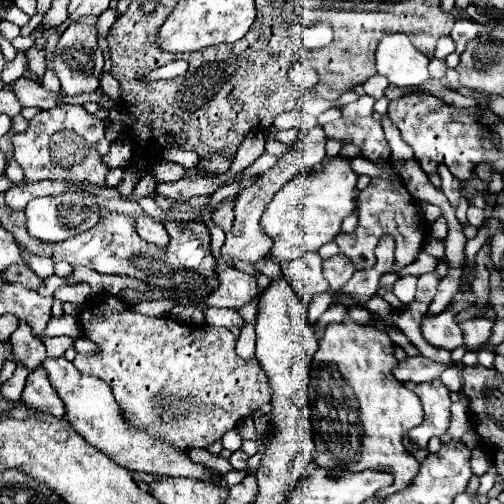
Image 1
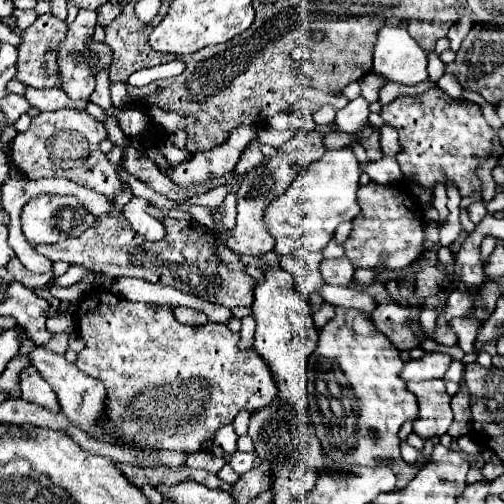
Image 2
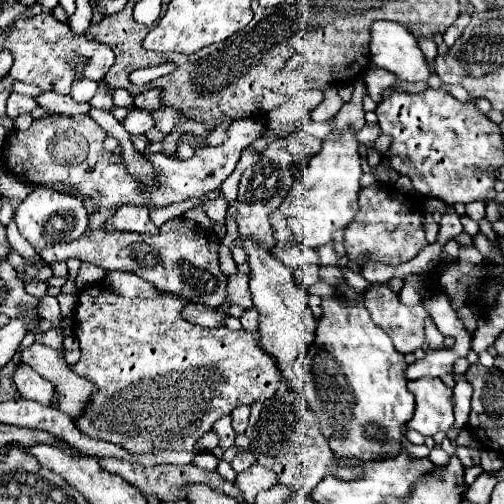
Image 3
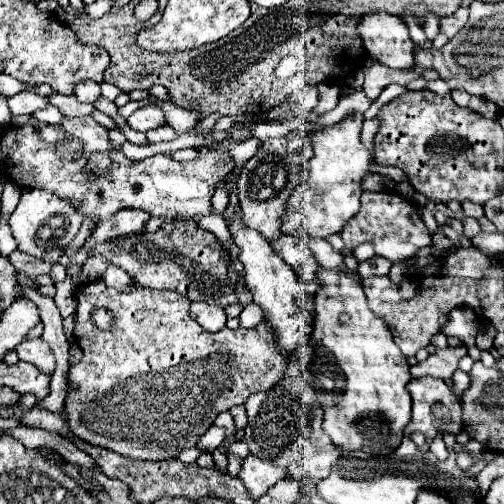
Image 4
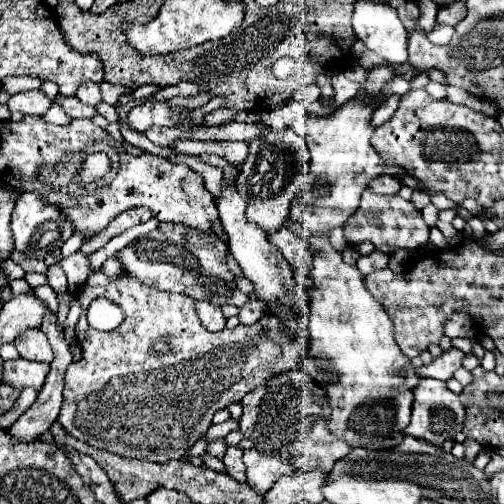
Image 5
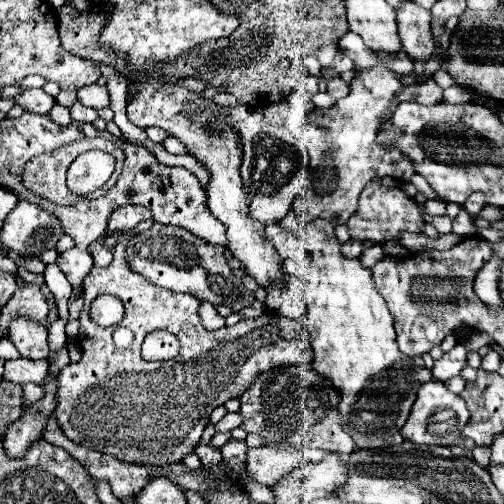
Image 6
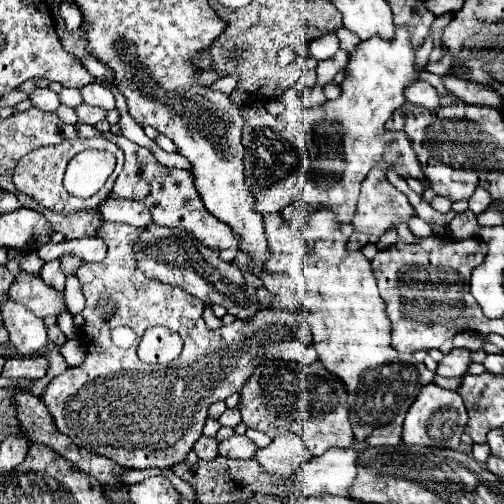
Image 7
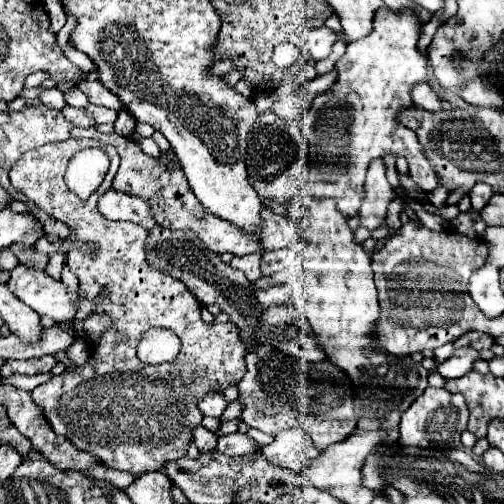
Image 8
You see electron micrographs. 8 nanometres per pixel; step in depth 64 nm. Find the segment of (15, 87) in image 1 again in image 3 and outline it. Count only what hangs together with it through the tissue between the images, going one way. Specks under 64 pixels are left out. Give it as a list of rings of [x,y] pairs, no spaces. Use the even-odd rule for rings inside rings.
[[[52,90],[36,96],[36,102],[38,102],[40,108],[54,112],[54,114],[76,116],[76,114],[88,114],[88,110],[90,110],[88,102],[74,102],[70,96],[58,94],[58,92],[52,92]]]

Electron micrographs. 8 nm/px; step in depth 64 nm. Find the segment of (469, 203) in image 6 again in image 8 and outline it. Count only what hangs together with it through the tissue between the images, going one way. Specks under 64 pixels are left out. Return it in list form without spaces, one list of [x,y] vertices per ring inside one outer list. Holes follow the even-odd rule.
[[[476,184],[470,192],[470,200],[472,200],[472,208],[476,212],[480,212],[492,198],[492,190],[488,188],[488,184]]]

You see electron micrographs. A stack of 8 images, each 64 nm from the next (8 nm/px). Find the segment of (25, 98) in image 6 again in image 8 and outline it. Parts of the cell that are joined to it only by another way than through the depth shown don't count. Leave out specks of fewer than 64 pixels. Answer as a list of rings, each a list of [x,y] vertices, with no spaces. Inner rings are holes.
[[[48,88],[48,90],[42,90],[40,92],[40,102],[46,106],[46,108],[52,108],[52,110],[62,110],[66,106],[64,102],[64,94],[56,88]]]

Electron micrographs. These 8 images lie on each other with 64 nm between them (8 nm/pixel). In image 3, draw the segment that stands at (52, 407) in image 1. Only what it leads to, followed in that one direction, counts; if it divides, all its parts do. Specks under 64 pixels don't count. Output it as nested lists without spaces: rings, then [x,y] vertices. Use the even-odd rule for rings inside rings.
[[[20,364],[16,368],[16,372],[14,372],[14,384],[20,390],[22,398],[36,400],[36,402],[40,402],[44,406],[52,404],[52,396],[54,396],[52,384],[48,384],[48,380],[44,380],[28,364]]]

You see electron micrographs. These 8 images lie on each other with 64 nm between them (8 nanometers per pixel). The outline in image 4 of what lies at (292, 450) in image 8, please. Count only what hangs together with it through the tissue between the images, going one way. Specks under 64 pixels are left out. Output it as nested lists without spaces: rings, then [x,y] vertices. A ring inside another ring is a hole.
[[[252,454],[244,458],[244,466],[238,474],[240,482],[254,500],[258,500],[268,488],[272,488],[272,484],[276,484],[276,480],[282,480],[284,476],[286,470],[274,466],[272,462],[264,462]]]

